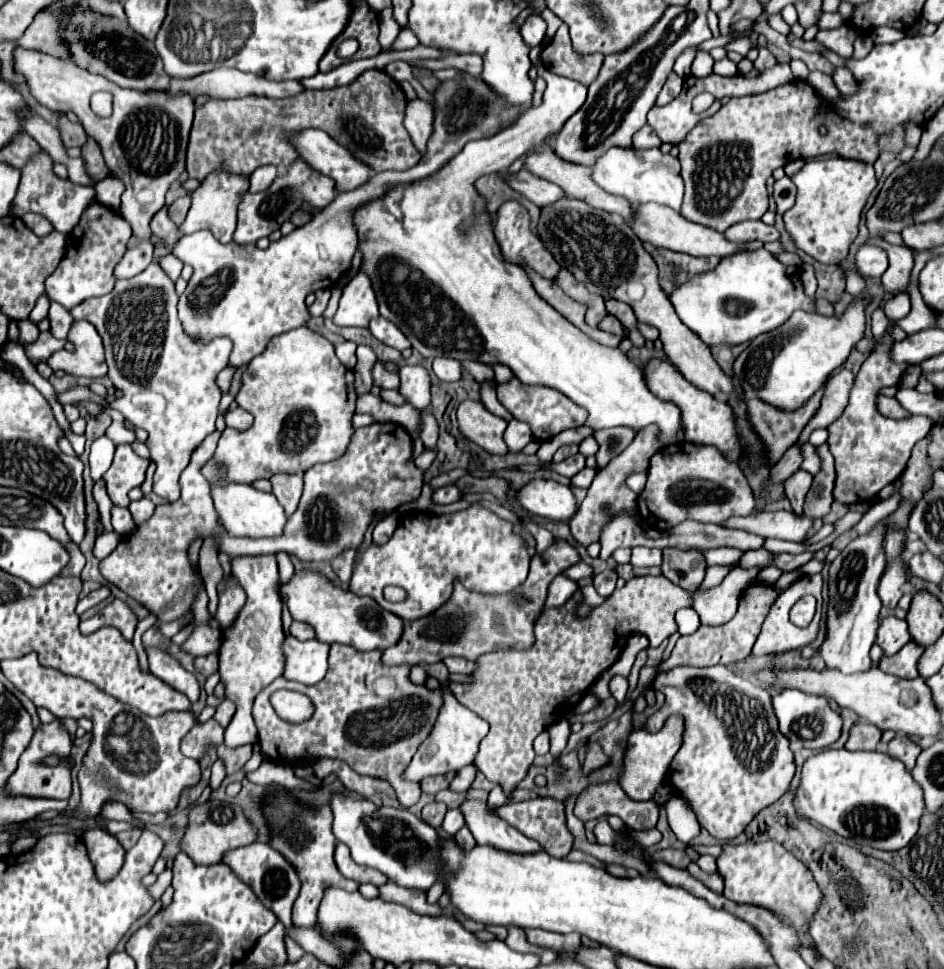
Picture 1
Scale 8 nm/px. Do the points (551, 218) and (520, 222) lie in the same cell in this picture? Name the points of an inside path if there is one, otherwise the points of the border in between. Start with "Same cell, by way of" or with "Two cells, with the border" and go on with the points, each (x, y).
Two cells, with the border (537, 234), (543, 245), (553, 254), (556, 262), (561, 267)

